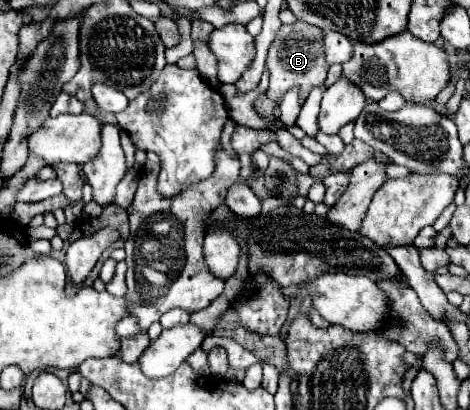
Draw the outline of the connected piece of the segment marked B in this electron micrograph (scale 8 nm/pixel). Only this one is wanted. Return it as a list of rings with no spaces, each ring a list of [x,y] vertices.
[[[296,21],[292,25],[280,27],[276,39],[270,45],[268,59],[266,59],[266,67],[270,69],[270,85],[268,85],[266,93],[268,93],[268,97],[272,97],[276,101],[276,105],[280,103],[282,95],[292,87],[300,89],[300,101],[304,103],[310,89],[326,79],[328,65],[324,61],[322,35],[324,35],[322,29],[312,27],[310,23],[304,23],[304,21]]]

